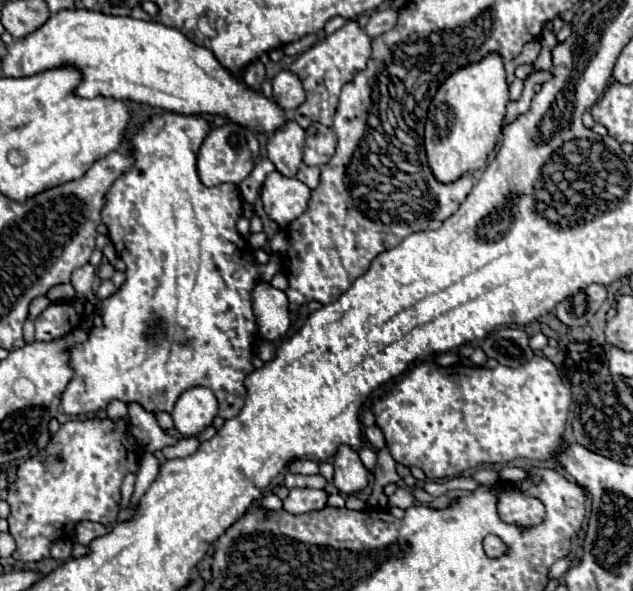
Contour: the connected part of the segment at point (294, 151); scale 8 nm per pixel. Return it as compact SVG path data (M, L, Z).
M285 121L267 141L267 157L285 177L295 177L305 147L305 131L295 121Z

